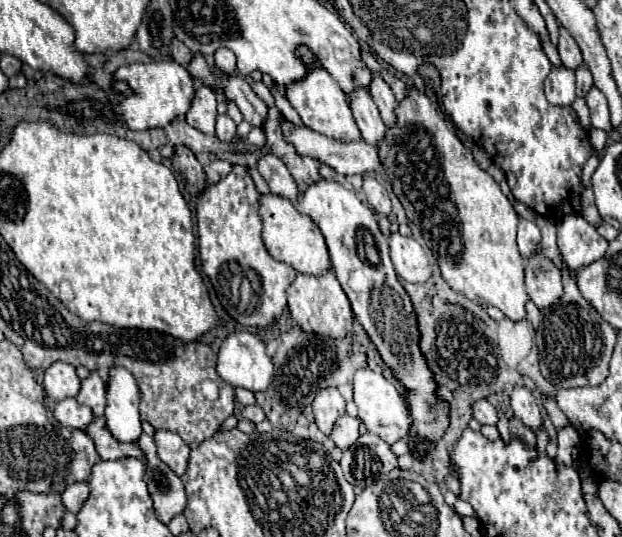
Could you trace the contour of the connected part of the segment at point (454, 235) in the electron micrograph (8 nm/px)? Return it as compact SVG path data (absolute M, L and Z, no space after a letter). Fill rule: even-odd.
M410 88L410 94L398 102L396 114L398 122L394 128L388 128L384 142L378 146L378 154L386 176L394 186L394 194L406 210L406 216L422 230L428 248L438 258L442 278L454 292L464 294L472 302L480 306L496 306L514 322L524 320L528 302L524 288L524 258L516 246L518 214L514 212L510 200L502 194L496 180L478 168L472 152L456 136L452 120L438 112L426 94Z

